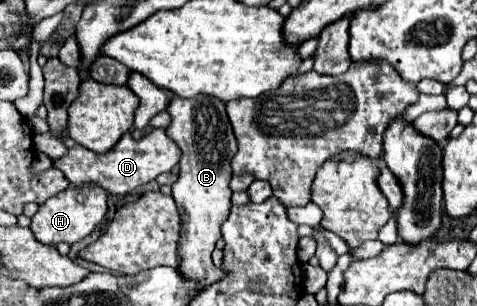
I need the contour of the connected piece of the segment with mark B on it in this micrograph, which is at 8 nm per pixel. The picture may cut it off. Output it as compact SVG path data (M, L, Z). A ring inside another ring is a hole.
M197 96L197 98L175 98L171 100L167 112L171 114L173 122L171 126L165 130L165 134L179 146L181 150L181 172L179 172L179 180L173 184L173 198L177 202L179 214L181 214L181 240L179 240L179 258L181 264L177 266L179 272L185 274L185 278L195 278L195 282L199 282L199 286L209 286L213 284L219 276L221 270L215 270L215 264L211 262L211 252L215 248L215 242L221 238L221 224L227 220L227 214L231 210L231 188L229 188L229 180L231 180L231 158L237 154L237 140L233 136L227 112L225 112L225 104L219 102L217 98L211 96Z

